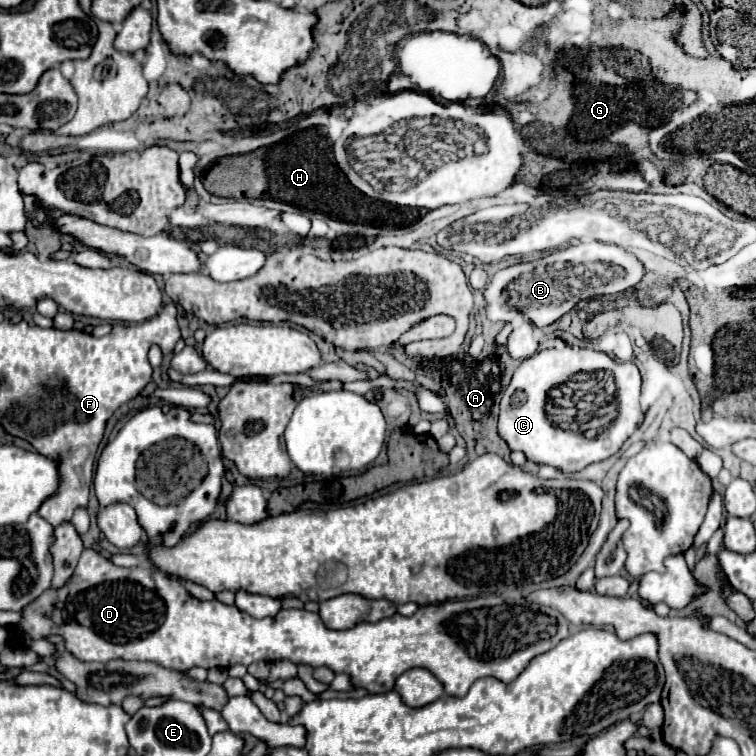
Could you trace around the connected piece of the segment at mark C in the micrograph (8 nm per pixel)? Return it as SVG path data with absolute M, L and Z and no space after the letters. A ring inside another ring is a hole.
M566 345L564 349L540 351L534 357L522 361L500 401L498 433L510 451L522 451L534 463L552 465L560 467L564 473L574 473L590 463L604 461L618 453L622 443L638 427L640 415L640 371L634 363L616 361L594 349ZM576 373L594 375L596 383L582 385L594 395L592 419L582 425L560 421L560 415L572 415L570 409L560 405L558 411L550 409L550 403L556 401L556 397L552 397L554 389L564 387Z

